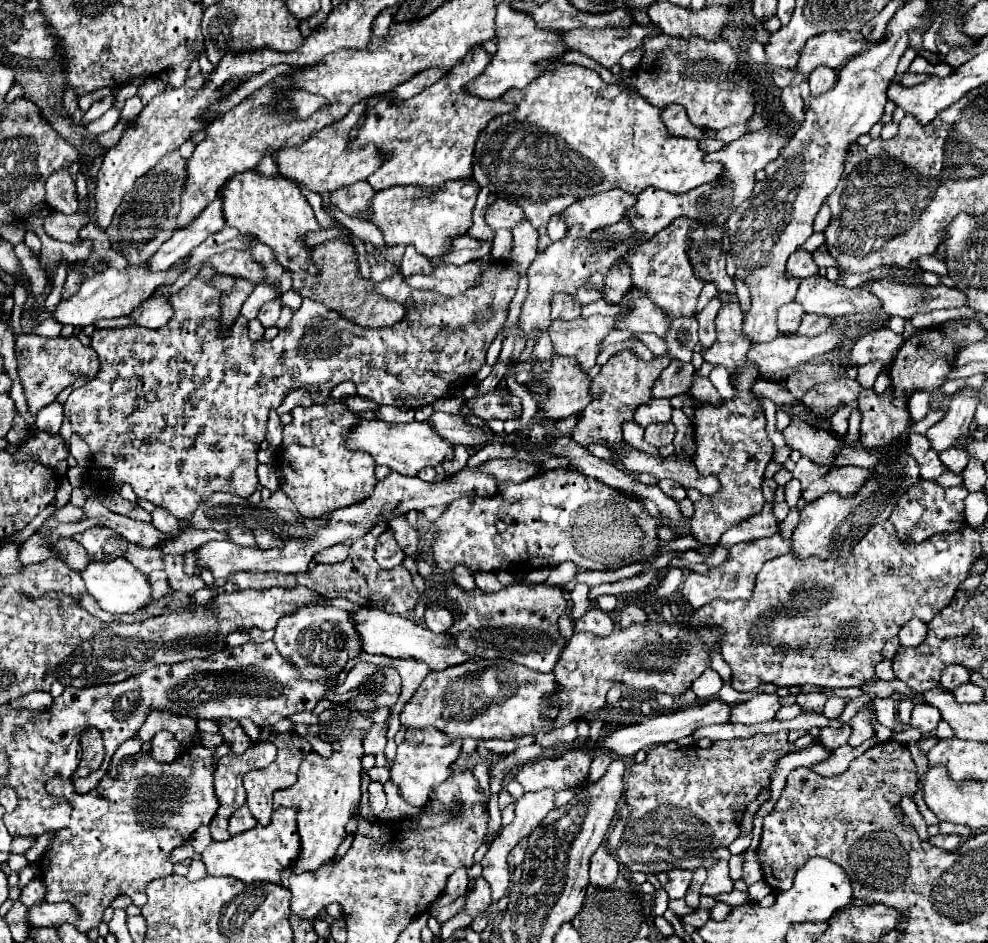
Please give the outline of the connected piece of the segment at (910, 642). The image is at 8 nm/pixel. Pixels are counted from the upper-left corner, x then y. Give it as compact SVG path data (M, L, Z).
M910 620L910 622L900 630L900 634L898 634L900 644L902 644L902 646L910 646L910 648L920 646L920 644L924 642L924 638L926 638L926 630L928 630L928 626L926 626L922 620Z

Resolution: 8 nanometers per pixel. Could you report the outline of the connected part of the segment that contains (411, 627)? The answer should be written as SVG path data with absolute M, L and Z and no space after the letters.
M360 608L356 612L350 612L350 622L354 624L358 638L362 642L362 650L368 654L384 654L394 658L416 658L430 666L430 670L444 670L448 666L462 664L464 660L470 660L470 656L464 656L456 648L456 642L448 634L434 634L428 632L428 628L402 618L400 614L388 614L378 608Z

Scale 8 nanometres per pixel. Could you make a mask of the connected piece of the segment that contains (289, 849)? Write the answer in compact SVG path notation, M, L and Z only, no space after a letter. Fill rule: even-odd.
M278 808L272 814L270 826L256 826L240 836L230 836L226 842L210 842L202 852L202 862L208 876L232 876L244 884L272 882L280 884L280 874L300 854L296 836L296 808Z

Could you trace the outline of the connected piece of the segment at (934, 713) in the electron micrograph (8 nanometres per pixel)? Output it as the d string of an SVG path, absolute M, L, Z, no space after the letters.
M916 704L914 712L912 712L910 726L918 728L918 730L922 730L926 734L932 734L940 720L942 720L942 716L940 716L938 708L934 708L930 704Z

